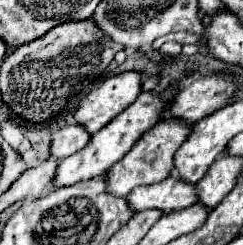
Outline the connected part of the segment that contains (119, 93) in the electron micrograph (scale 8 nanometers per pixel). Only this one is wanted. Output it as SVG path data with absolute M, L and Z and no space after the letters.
M125 71L107 77L99 87L87 93L73 111L77 125L87 129L89 135L97 133L111 119L115 119L127 105L131 105L141 93L141 75Z

